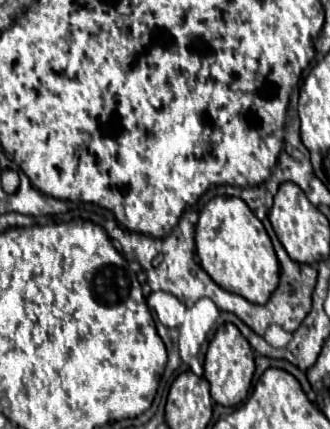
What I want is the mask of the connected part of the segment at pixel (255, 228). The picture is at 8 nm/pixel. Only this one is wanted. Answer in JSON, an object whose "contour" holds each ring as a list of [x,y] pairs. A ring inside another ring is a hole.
{"contour":[[[213,197],[195,225],[195,245],[201,267],[211,279],[251,303],[263,305],[279,283],[279,261],[263,223],[239,197]]]}

